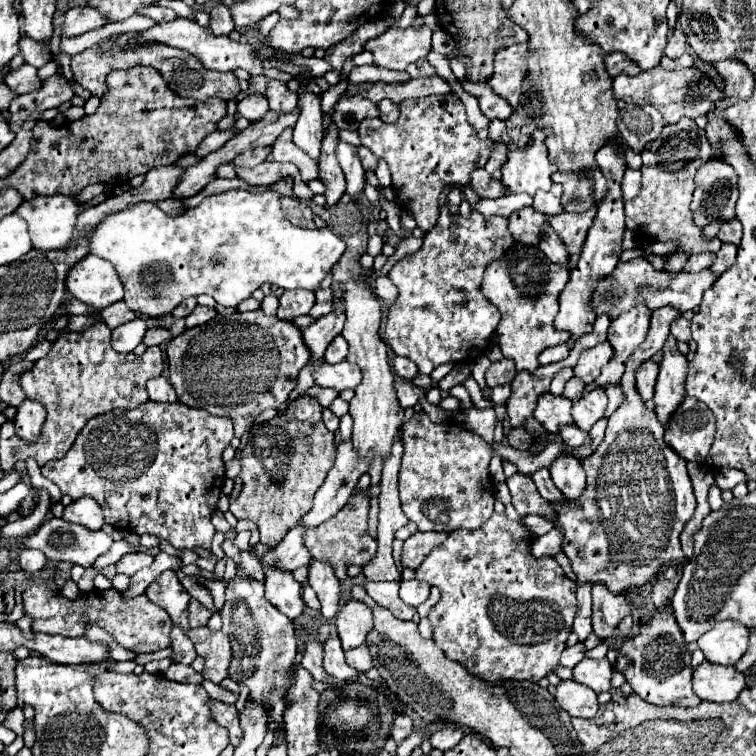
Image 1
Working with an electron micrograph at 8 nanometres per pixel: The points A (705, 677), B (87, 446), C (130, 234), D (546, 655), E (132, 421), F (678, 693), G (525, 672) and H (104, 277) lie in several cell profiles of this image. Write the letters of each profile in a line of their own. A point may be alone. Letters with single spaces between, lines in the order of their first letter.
A
B E
C
D G
F
H

